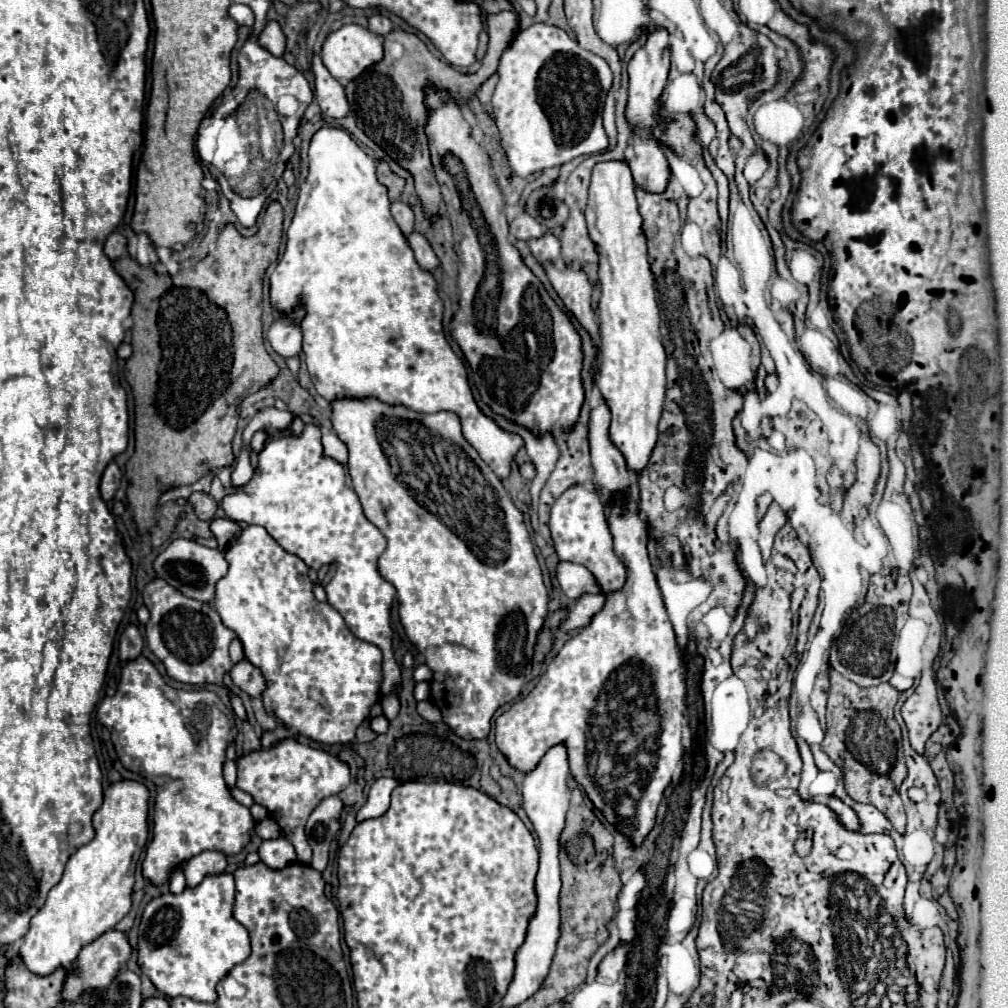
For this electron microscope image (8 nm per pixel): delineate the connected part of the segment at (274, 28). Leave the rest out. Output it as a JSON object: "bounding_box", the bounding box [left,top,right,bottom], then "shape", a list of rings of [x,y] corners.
{"bounding_box":[259,21,287,57],"shape":[[[279,21],[265,25],[265,29],[263,29],[261,35],[259,35],[259,43],[261,43],[261,47],[265,47],[271,55],[283,57],[287,39],[285,39],[285,33],[283,33]]]}

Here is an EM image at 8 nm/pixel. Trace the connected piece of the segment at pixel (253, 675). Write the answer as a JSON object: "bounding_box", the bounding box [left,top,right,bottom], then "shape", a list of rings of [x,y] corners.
{"bounding_box":[231,659,267,697],"shape":[[[243,659],[231,669],[231,679],[241,691],[245,691],[251,697],[261,697],[267,687],[263,673],[249,659]]]}

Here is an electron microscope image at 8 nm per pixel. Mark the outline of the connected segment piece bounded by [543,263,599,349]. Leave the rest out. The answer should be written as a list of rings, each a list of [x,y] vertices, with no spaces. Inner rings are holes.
[[[545,263],[543,269],[547,271],[547,277],[565,307],[575,315],[575,319],[591,335],[595,347],[599,349],[599,325],[591,307],[591,283],[587,281],[587,275],[573,267],[557,269],[553,263]]]

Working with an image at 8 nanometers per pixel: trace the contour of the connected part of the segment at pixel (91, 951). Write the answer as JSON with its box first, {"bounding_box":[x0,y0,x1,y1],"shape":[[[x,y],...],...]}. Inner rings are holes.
{"bounding_box":[65,929,131,1001],"shape":[[[109,929],[103,935],[99,935],[97,939],[93,939],[89,945],[85,945],[77,957],[77,961],[73,963],[71,971],[69,971],[69,979],[65,981],[65,1001],[73,1001],[73,999],[81,999],[81,995],[85,991],[93,991],[93,989],[105,989],[115,977],[117,973],[125,967],[125,963],[131,957],[131,943],[127,933],[117,931],[117,929]]]}

